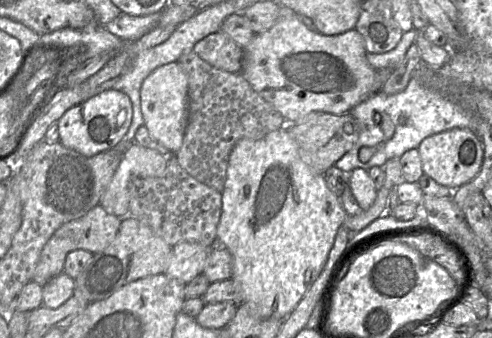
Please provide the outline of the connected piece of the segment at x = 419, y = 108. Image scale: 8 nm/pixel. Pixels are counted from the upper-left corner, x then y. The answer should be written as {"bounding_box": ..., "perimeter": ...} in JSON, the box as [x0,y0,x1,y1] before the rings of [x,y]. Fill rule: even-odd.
{"bounding_box":[334,77,475,173],"perimeter":[[[414,77],[402,92],[394,95],[378,92],[355,106],[349,113],[356,120],[359,136],[353,148],[334,165],[344,173],[358,168],[366,171],[372,167],[384,168],[388,160],[399,159],[405,152],[418,149],[427,137],[453,128],[469,128],[475,133],[474,115],[438,90],[426,88]],[[382,121],[392,122],[394,125],[394,135],[390,140],[384,139]],[[363,148],[371,148],[372,157],[367,162],[361,162],[359,159],[359,153]]]}

